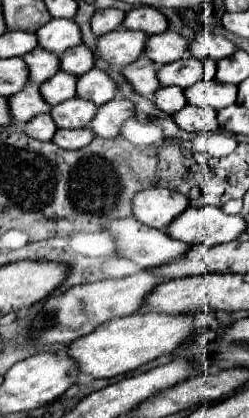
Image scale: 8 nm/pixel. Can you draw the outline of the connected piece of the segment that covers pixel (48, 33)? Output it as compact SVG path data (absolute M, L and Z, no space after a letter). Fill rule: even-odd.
M63 18L51 20L45 26L41 26L35 34L37 34L39 46L43 46L45 50L49 50L57 56L63 54L63 50L81 44L79 28L75 26L73 20L63 20Z

